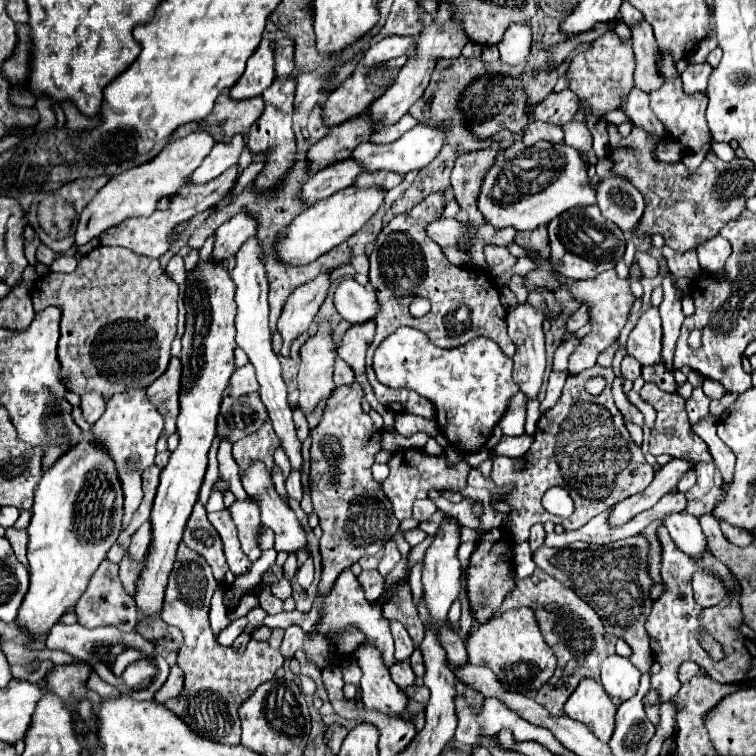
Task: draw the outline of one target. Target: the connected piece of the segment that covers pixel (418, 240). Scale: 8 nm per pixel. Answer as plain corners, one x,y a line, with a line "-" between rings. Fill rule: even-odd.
435,192
427,196
415,208
395,216
387,226
383,226
373,246
373,252
369,254
369,262
371,262
369,282
375,288
379,312
375,318
377,334
373,344
367,350
367,378
373,386
377,400
383,406
391,408
393,412
411,412
423,418
433,418
435,414
433,404
427,398
419,396
417,392
411,392
409,388
383,386
375,378
375,372
371,366
375,348
399,326
411,326
425,332
427,338
439,348
455,348
455,346
467,344
475,336
487,336
487,338
493,338
507,356
515,354
515,344
511,344
511,338
507,334
507,320
505,320
507,310
499,300
499,288
495,286
495,280
479,268
473,268
473,266
463,268
463,266
451,264
443,254
443,248
435,244
435,240
431,240
425,232
427,224
443,216
443,208
445,208
445,192
-
417,296
431,302
431,310
421,318
411,316
409,312
409,304

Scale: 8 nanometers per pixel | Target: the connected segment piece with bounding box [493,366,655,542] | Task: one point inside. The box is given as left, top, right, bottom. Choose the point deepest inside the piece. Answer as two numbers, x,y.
592,455

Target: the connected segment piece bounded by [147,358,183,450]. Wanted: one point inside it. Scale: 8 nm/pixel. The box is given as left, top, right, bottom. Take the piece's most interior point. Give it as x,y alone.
164,392

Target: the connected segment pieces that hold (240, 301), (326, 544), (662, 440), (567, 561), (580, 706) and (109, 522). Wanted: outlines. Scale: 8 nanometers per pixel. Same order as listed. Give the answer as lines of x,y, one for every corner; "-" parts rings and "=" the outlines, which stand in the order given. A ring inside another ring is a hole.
249,238
237,252
237,266
231,274
235,286
237,286
237,294
235,294
235,302
237,302
237,318
235,318
235,326
237,326
237,344
245,350
245,354
249,356
249,362
255,366
257,370
257,380
261,384
259,394
263,404
267,406
269,412
269,420
273,422
273,430
279,436
279,446
285,450
289,464
293,470
303,472
303,454
301,454
301,440
297,438
295,432
295,422
291,416
291,408
289,408
289,400
287,400
287,386
283,382
281,376
281,366
277,356
271,350
271,330
267,326
267,314
269,314
269,304
267,304
267,278
265,278
265,268
261,262
261,250
257,246
255,238
=
349,384
349,386
337,386
327,400
327,406
323,410
323,418
319,426
311,432
313,444
311,444
311,500
313,508
321,520
321,556
323,556
323,574
321,574
321,584
319,584
319,594
327,594
331,590
331,584
337,580
337,576
345,570
351,568
361,556
375,554
389,542
395,532
399,530
399,520
391,512
389,500
385,500
385,494
381,492
381,484
377,484
371,476
371,466
373,466
373,456
375,452
381,450
381,432
373,428
371,418
363,412
361,402
365,398
363,388
359,384
=
645,382
645,386
641,388
641,398
645,402
649,402
657,410
657,420
655,420
655,428
651,430
651,444
649,444
649,452
653,456
669,454
673,458
691,460
693,464
697,464
697,462
709,462
711,460
707,444
703,440
699,440
699,436
693,432
693,428
689,424
689,418
687,418
687,412
685,412
685,400
679,394
661,392
657,388
657,384
=
643,534
597,548
575,546
559,550
541,546
533,552
533,560
543,572
555,576
555,580
567,584
567,588
587,600
587,604
591,604
591,608
595,608
595,612
601,616
605,630
629,644
629,648
633,650
629,658
631,664
635,664
641,674
649,672
653,664
653,654
649,648
651,638
647,636
645,622
653,604
653,600
649,598
653,580
649,576
649,540
645,540
=
583,678
563,706
565,714
583,722
601,742
609,742
615,728
617,704
593,678
=
85,438
63,454
47,472
35,490
35,502
31,508
31,524
27,526
29,546
27,546
27,560
29,560
29,590
23,598
23,604
17,614
17,626
29,636
33,642
47,636
47,632
59,622
59,618
75,606
79,596
85,592
93,572
105,560
109,548
117,542
123,518
123,492
115,472
113,460
99,448
89,444
91,438

